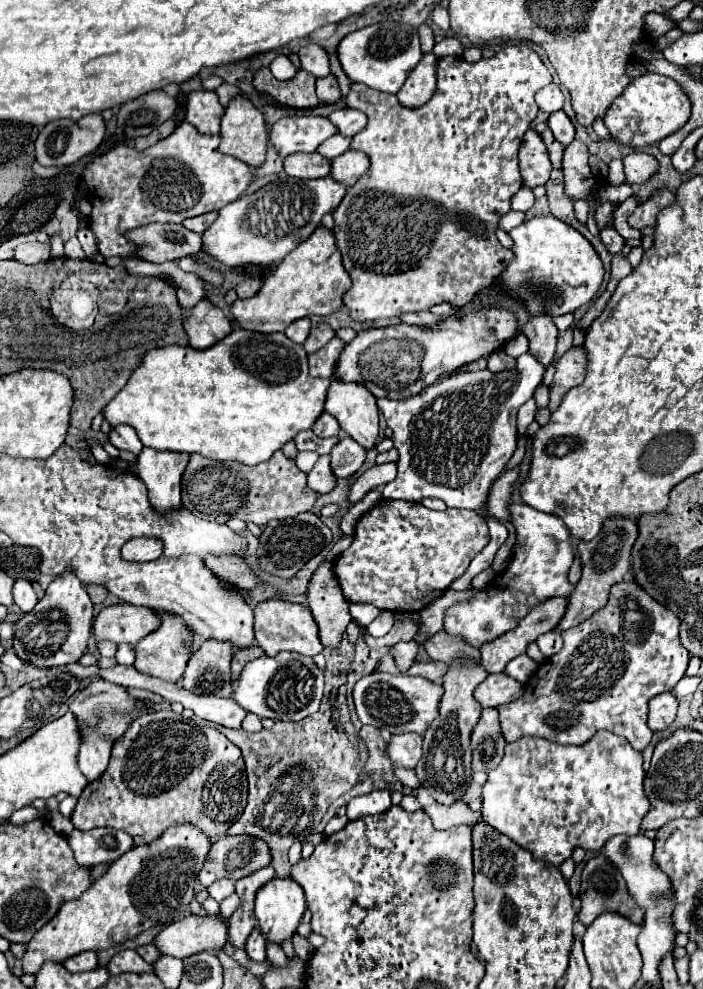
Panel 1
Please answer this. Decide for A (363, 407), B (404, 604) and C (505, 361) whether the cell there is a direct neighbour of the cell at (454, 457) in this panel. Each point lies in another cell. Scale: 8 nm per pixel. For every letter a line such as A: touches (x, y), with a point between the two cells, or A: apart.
A: touches (377, 405)
B: touches (402, 498)
C: touches (502, 370)

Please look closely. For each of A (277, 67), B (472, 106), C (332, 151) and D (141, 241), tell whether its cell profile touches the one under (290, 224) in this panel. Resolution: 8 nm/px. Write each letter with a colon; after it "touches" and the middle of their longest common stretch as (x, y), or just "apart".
A: apart
B: touches (340, 200)
C: apart
D: touches (201, 242)

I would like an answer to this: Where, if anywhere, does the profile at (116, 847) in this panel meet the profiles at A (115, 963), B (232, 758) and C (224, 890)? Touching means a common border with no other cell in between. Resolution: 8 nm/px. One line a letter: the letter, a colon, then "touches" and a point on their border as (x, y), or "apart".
A: apart
B: touches (111, 828)
C: apart

